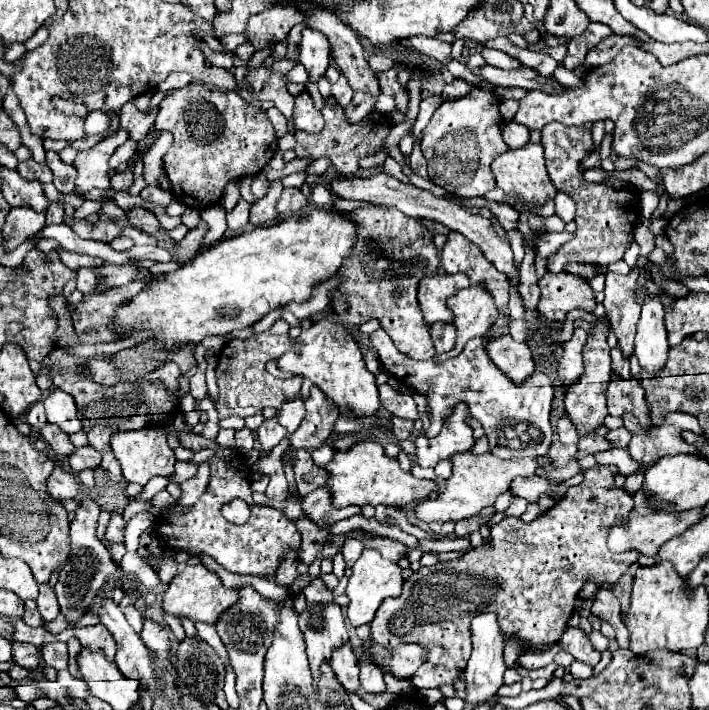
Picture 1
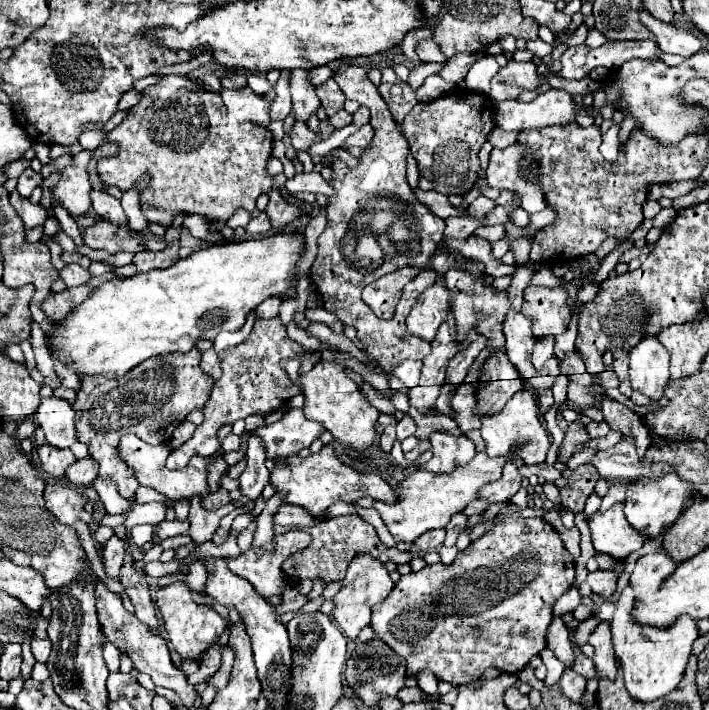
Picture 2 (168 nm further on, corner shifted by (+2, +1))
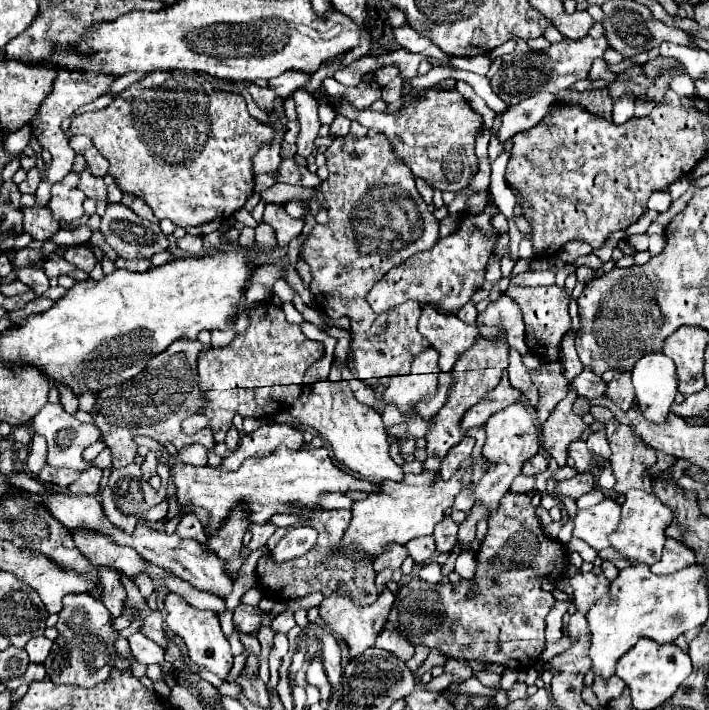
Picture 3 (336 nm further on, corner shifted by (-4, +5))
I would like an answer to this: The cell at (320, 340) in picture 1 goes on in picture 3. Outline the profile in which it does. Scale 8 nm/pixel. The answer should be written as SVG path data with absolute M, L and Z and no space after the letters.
M319 379L311 385L309 401L293 403L289 413L303 425L315 427L331 445L333 455L363 479L373 483L381 483L385 479L403 479L403 469L389 457L389 435L385 431L381 413L367 405L361 405L355 399L353 391L349 391L349 383L331 383L329 379Z

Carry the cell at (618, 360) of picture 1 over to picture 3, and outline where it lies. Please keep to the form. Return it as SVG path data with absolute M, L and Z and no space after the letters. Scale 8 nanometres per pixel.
M585 369L581 375L577 375L571 387L577 389L577 395L587 397L587 399L597 399L605 395L607 391L607 383L599 375L595 375L591 369Z

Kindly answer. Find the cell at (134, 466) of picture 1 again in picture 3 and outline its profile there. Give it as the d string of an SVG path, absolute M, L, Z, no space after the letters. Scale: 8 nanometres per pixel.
M137 437L137 445L145 445L149 451L159 453L159 457L165 461L173 483L177 483L177 503L180 506L203 507L209 511L211 521L209 527L205 529L207 535L213 535L231 507L237 501L245 501L251 509L251 521L253 523L265 523L277 513L301 513L305 509L315 509L319 507L319 497L323 493L347 493L347 491L379 491L377 483L369 483L363 479L357 479L345 471L341 471L329 457L329 451L325 447L315 447L315 449L299 449L291 451L287 447L279 447L273 455L265 459L247 459L237 471L221 471L217 467L195 467L189 463L173 463L169 465L169 453L167 449L149 439L149 437Z

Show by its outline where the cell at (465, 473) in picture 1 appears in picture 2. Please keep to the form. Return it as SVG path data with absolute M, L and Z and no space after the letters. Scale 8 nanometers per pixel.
M477 453L471 463L463 467L455 467L453 473L431 473L421 469L397 485L395 489L397 503L387 505L381 501L373 501L373 507L379 511L383 523L387 525L395 541L413 543L419 535L431 529L445 527L451 515L463 511L465 505L477 497L479 487L493 483L501 477L503 465L505 465L505 457L489 457L487 453Z

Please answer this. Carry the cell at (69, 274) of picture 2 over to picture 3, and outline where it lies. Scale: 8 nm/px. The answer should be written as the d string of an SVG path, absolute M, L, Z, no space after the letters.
M51 255L47 257L45 261L45 273L47 277L61 277L61 275L69 275L71 271L77 271L77 267L69 261L65 261L63 257L57 257L57 255Z

